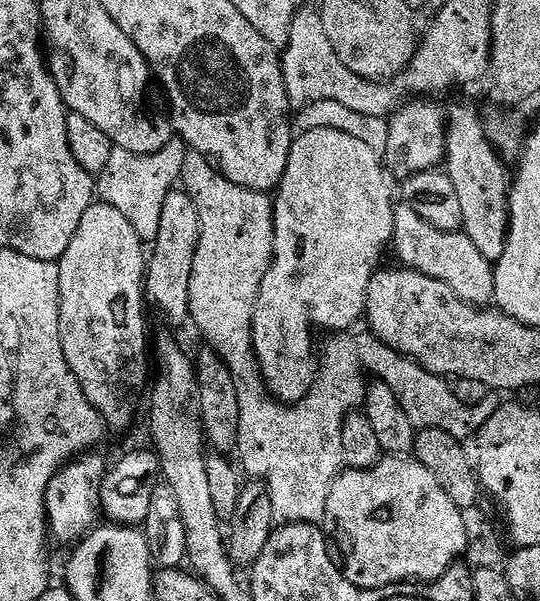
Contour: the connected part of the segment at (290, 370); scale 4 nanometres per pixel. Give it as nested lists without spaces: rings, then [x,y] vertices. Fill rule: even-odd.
[[[321,128],[305,131],[294,136],[291,152],[289,153],[289,165],[283,174],[283,180],[279,182],[279,186],[273,195],[274,202],[274,218],[275,218],[275,251],[274,259],[271,262],[271,267],[263,282],[261,283],[259,300],[261,304],[256,307],[253,313],[253,321],[251,322],[251,345],[254,351],[254,362],[257,364],[258,373],[261,376],[263,383],[268,391],[275,399],[282,403],[297,403],[304,399],[309,393],[311,387],[317,378],[317,355],[315,359],[315,327],[324,327],[328,333],[347,333],[356,325],[358,319],[362,320],[365,315],[367,305],[367,290],[371,284],[372,268],[359,267],[347,279],[347,284],[344,285],[343,291],[335,291],[332,295],[326,295],[323,292],[323,287],[319,283],[307,283],[306,271],[310,267],[319,267],[326,261],[327,255],[336,255],[339,259],[371,259],[383,246],[390,244],[395,238],[395,209],[397,200],[391,192],[391,183],[393,184],[392,176],[389,174],[384,160],[381,155],[374,152],[373,149],[365,145],[365,142],[351,137],[347,133],[338,132],[337,129]]]

